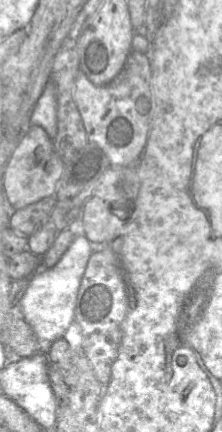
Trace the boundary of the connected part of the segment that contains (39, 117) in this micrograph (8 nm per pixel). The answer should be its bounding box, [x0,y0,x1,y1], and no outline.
[30,80,57,140]

